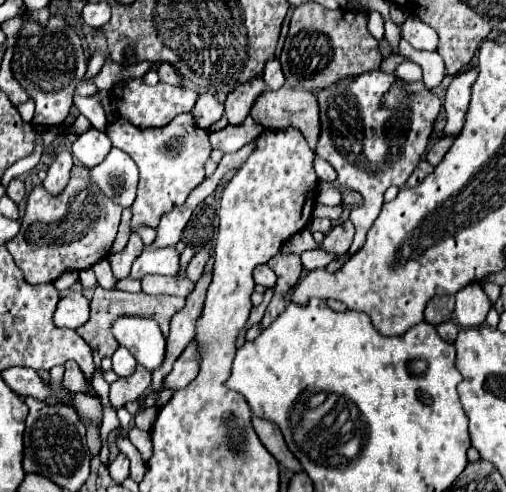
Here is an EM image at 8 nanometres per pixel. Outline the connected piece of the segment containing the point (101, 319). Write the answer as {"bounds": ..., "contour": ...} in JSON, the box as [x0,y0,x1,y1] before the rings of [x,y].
{"bounds":[76,286,184,358],"contour":[[[96,286],[94,298],[92,298],[92,316],[90,316],[90,320],[84,326],[76,328],[76,332],[88,342],[88,346],[92,350],[96,350],[100,354],[100,358],[110,358],[116,352],[116,348],[118,348],[118,342],[112,336],[112,324],[118,318],[124,318],[124,316],[152,318],[158,324],[162,324],[162,334],[166,336],[172,314],[176,310],[180,310],[182,306],[184,306],[184,298],[176,298],[176,296],[164,296],[164,294],[162,296],[152,296],[152,294],[144,294],[144,292],[132,294],[132,292],[124,292],[124,290],[106,290],[106,288]]]}

